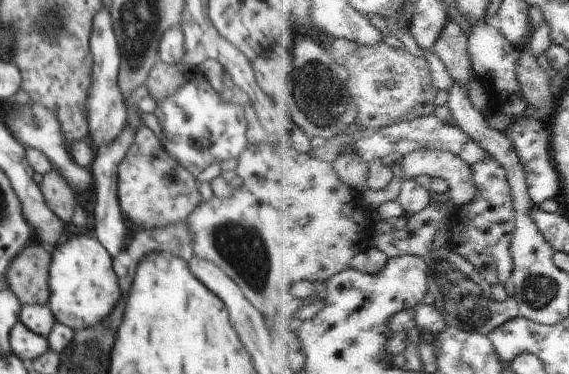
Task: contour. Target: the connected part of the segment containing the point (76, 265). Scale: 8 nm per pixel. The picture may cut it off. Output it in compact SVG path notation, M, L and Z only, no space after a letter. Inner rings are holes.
M70 235L51 251L48 307L58 322L78 331L100 326L121 298L110 252L95 237Z

